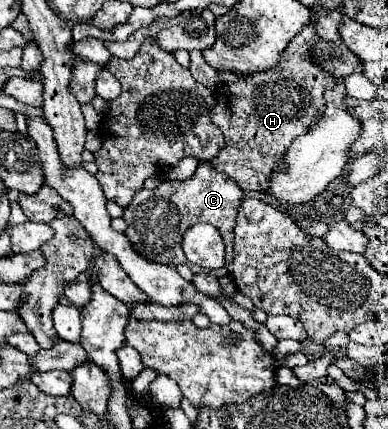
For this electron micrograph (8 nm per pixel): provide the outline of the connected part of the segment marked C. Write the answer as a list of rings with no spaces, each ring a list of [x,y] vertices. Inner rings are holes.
[[[200,163],[196,173],[186,181],[162,181],[152,191],[148,189],[138,191],[122,215],[122,219],[128,223],[124,235],[130,239],[132,247],[148,261],[174,265],[174,267],[180,264],[189,266],[188,259],[182,253],[184,231],[204,221],[214,225],[224,237],[226,263],[230,263],[234,257],[234,219],[242,197],[244,191],[240,189],[240,185],[230,181],[224,173],[218,173],[212,165]]]

